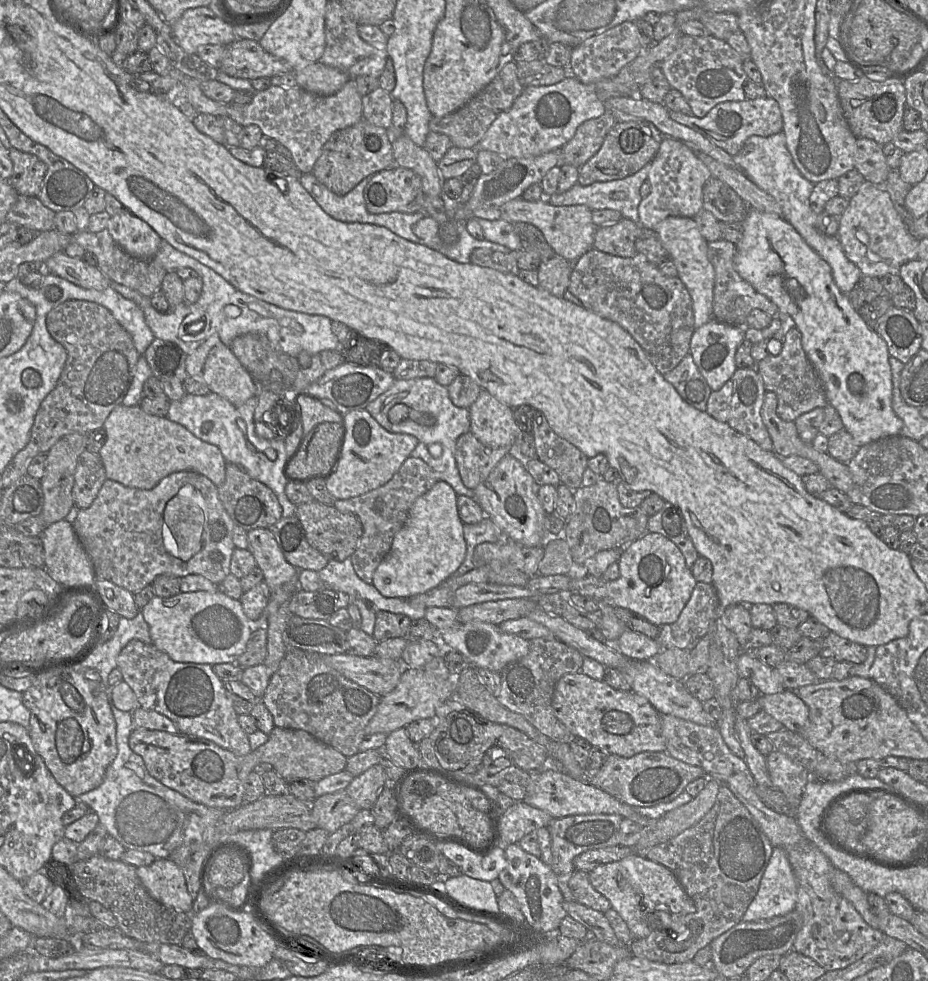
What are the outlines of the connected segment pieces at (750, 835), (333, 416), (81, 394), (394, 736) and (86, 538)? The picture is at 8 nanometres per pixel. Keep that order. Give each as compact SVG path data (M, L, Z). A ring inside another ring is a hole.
M720 784L713 807L698 823L669 841L654 846L645 855L647 859L673 872L693 901L695 912L685 917L679 917L673 912L665 914L665 917L661 919L662 929L653 931L645 938L634 939L629 944L631 954L664 964L692 961L700 949L708 946L715 938L742 922L743 915L757 894L772 852L773 846L757 821L730 789Z
M299 393L296 396L296 400L302 416L303 438L305 438L313 427L320 423L343 423L343 414L326 402L305 393Z
M68 300L59 304L47 314L46 327L51 337L65 348L67 359L55 388L36 413L28 444L1 473L2 490L27 475L32 459L47 454L63 436L88 434L102 428L111 411L122 405L140 357L130 334L108 309L93 302Z
M406 728L387 735L383 755L402 768L413 767L421 761L418 746L408 737Z
M180 471L171 473L164 477L154 488L149 490L125 487L116 481L106 479L92 505L86 509L79 510L72 526L81 545L92 562L96 580L110 581L119 587L125 588L131 593L136 593L147 585L151 585L154 579L160 575L177 577L185 577L192 574L200 575L215 585L219 585L226 576L230 574L230 562L232 553L235 549L232 538L234 523L219 499L217 487L207 477L196 472Z

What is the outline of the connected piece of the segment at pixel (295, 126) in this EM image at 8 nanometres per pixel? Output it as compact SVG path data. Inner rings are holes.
M172 65L168 75L179 80L185 86L192 114L207 113L217 117L227 116L242 127L251 124L257 125L265 137L279 141L290 151L292 160L299 169L300 174L311 173L313 171L313 167L321 154L323 145L333 133L350 127L363 119L362 96L357 90L355 79L350 79L338 92L330 96L316 95L300 87L283 88L272 85L266 90L255 92L250 103L240 105L235 103L220 103L206 97L199 87L200 81L184 75L178 69L174 69Z

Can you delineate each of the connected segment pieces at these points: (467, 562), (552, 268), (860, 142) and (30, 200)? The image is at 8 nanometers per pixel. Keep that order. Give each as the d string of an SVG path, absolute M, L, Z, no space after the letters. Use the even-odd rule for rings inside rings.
M484 517L477 524L463 523L463 534L466 542L466 556L455 575L462 575L474 569L473 552L477 545L484 542L496 543L510 540L488 517Z
M555 254L546 261L542 261L537 270L539 287L557 297L563 297L570 281L573 262Z
M857 138L856 140L854 168L867 183L874 185L884 185L890 172L882 146L867 138Z
M20 196L7 214L7 221L22 227L28 227L36 232L48 231L54 228L56 212L42 204L37 196Z

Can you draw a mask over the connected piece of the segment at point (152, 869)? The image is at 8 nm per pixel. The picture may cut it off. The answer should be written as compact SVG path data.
M158 858L152 864L136 868L136 874L151 897L167 907L192 913L193 899L185 876L170 858Z

